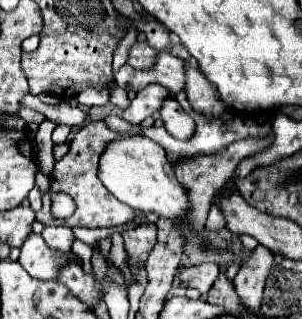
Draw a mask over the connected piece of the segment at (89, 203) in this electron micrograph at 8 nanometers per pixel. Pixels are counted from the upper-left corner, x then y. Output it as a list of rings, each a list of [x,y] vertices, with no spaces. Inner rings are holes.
[[[89,121],[83,129],[77,131],[77,135],[71,141],[71,149],[69,153],[55,163],[55,169],[51,173],[51,191],[43,195],[43,209],[37,213],[37,221],[41,221],[43,225],[67,225],[67,227],[117,227],[117,225],[125,225],[135,221],[139,215],[125,203],[117,201],[107,189],[105,185],[101,185],[99,177],[97,177],[97,165],[99,165],[99,157],[105,149],[105,145],[109,145],[109,141],[115,141],[119,137],[131,137],[133,133],[121,133],[121,131],[113,131],[107,127],[105,121]],[[51,193],[67,193],[71,195],[71,199],[75,201],[75,213],[69,219],[55,219],[55,217],[47,217],[47,203],[51,201]]]

